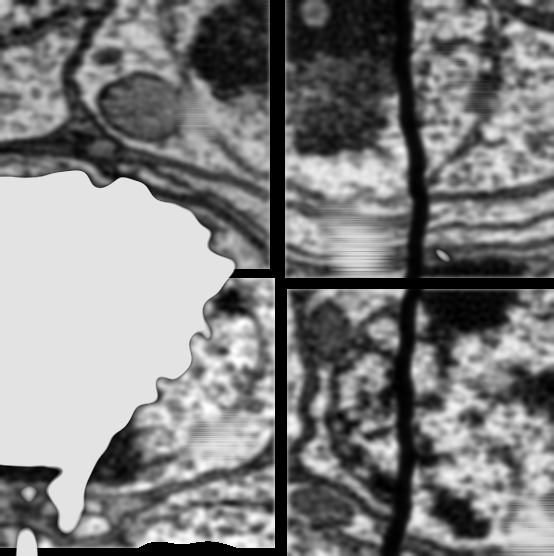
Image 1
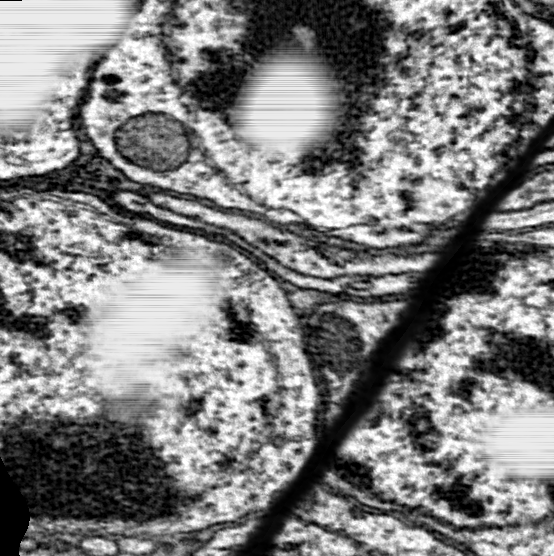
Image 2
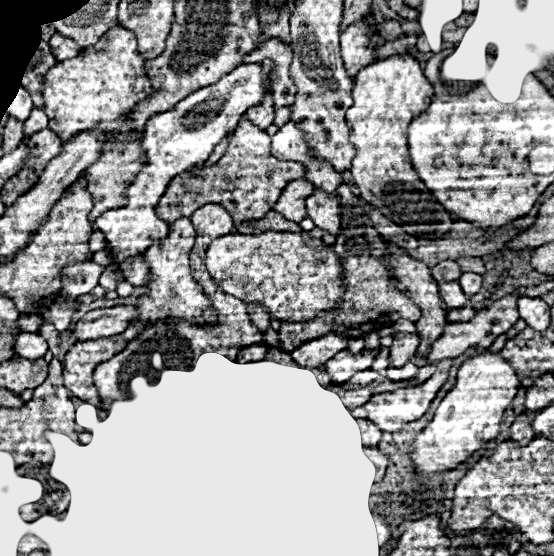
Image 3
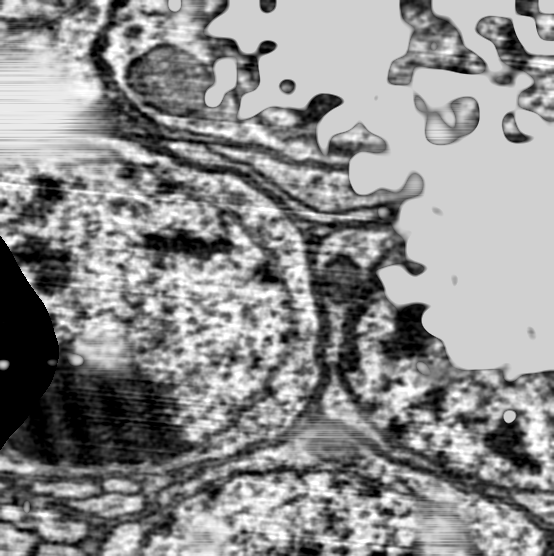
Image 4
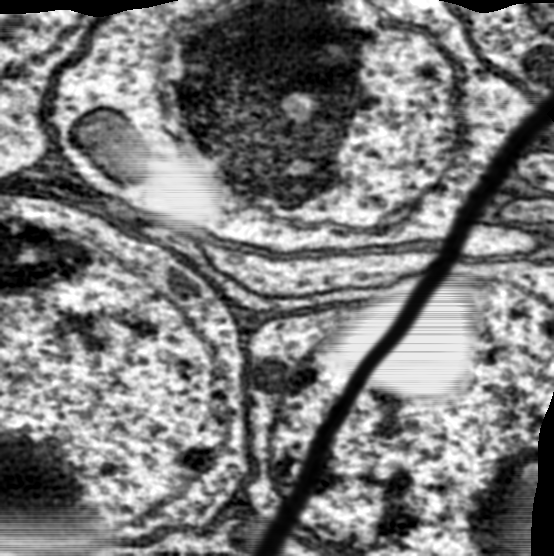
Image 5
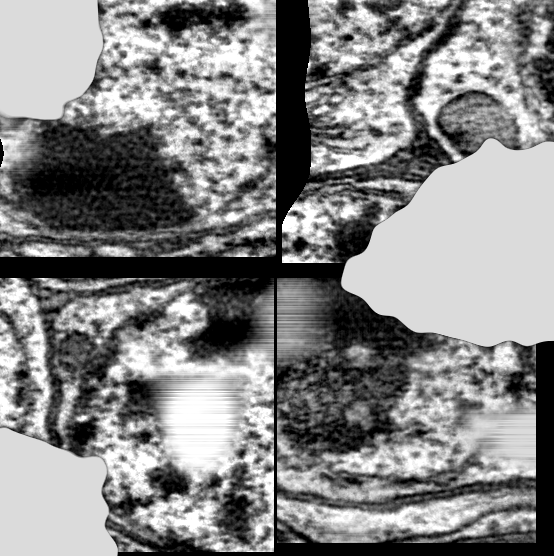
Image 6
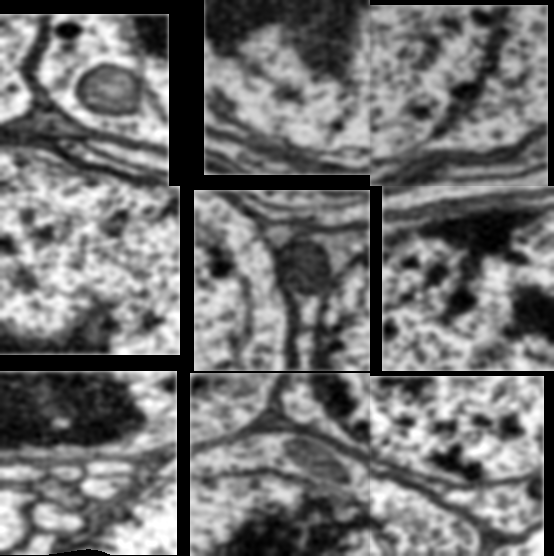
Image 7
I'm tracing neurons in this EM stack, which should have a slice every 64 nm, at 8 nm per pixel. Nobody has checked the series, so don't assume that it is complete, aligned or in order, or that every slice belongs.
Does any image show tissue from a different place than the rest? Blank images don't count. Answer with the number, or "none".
3

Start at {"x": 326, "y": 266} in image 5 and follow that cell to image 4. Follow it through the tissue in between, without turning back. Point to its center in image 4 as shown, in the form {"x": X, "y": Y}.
{"x": 333, "y": 192}

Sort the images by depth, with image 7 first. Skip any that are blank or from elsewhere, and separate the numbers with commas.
7, 2, 1, 4, 6, 5

